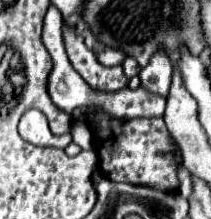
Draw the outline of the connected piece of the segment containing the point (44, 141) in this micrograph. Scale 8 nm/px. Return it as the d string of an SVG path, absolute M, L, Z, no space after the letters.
M30 109L22 115L18 131L26 141L30 141L32 145L38 145L38 147L64 149L72 141L72 135L54 135L48 129L48 121L46 121L44 113L40 113L36 109Z

